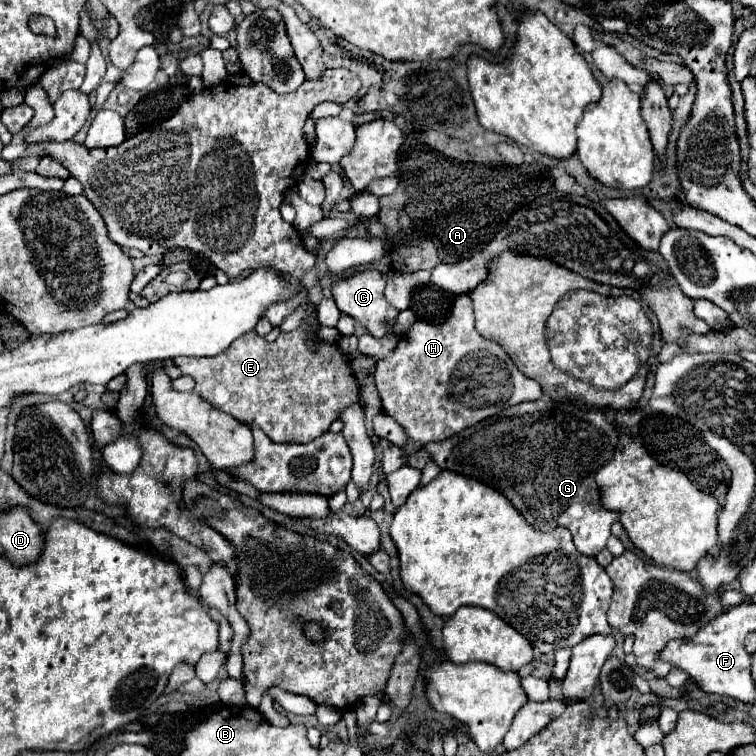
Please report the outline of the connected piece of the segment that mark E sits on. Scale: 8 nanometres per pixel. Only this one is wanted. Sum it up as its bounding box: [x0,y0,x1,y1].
[174,330,358,444]

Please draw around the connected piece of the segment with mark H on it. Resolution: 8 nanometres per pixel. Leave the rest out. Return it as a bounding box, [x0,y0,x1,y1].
[374,294,542,460]

